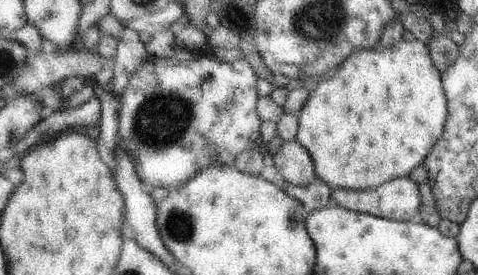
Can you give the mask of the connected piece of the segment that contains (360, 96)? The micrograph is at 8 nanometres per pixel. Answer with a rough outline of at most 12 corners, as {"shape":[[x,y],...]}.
{"shape":[[428,43],[356,51],[295,139],[326,185],[409,176],[444,133]]}

